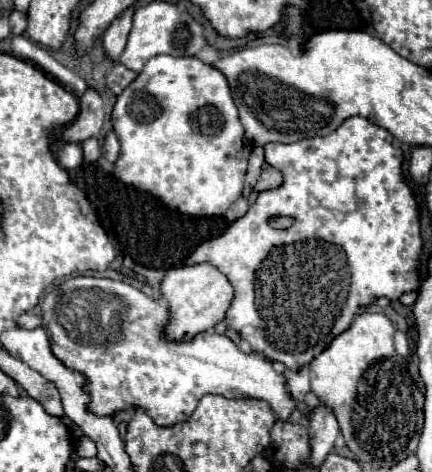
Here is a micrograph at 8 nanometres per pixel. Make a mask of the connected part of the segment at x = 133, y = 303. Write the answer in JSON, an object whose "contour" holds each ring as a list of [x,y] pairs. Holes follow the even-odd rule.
{"contour":[[[73,277],[53,287],[51,293],[41,303],[45,309],[45,331],[51,337],[53,355],[71,371],[79,371],[87,375],[87,393],[91,395],[91,403],[87,409],[93,415],[115,415],[123,409],[143,409],[145,415],[153,419],[159,427],[173,427],[183,423],[195,411],[199,399],[207,393],[217,393],[229,399],[261,399],[267,401],[269,407],[277,413],[279,419],[287,421],[291,413],[297,409],[301,415],[311,413],[311,407],[295,401],[291,393],[287,393],[287,379],[279,375],[271,361],[255,351],[243,353],[227,335],[219,335],[215,331],[205,331],[195,335],[189,341],[171,341],[165,335],[171,313],[165,303],[147,297],[143,291],[135,289],[129,283],[113,281],[113,279],[97,279],[97,277]],[[67,321],[67,329],[59,323]]]}

